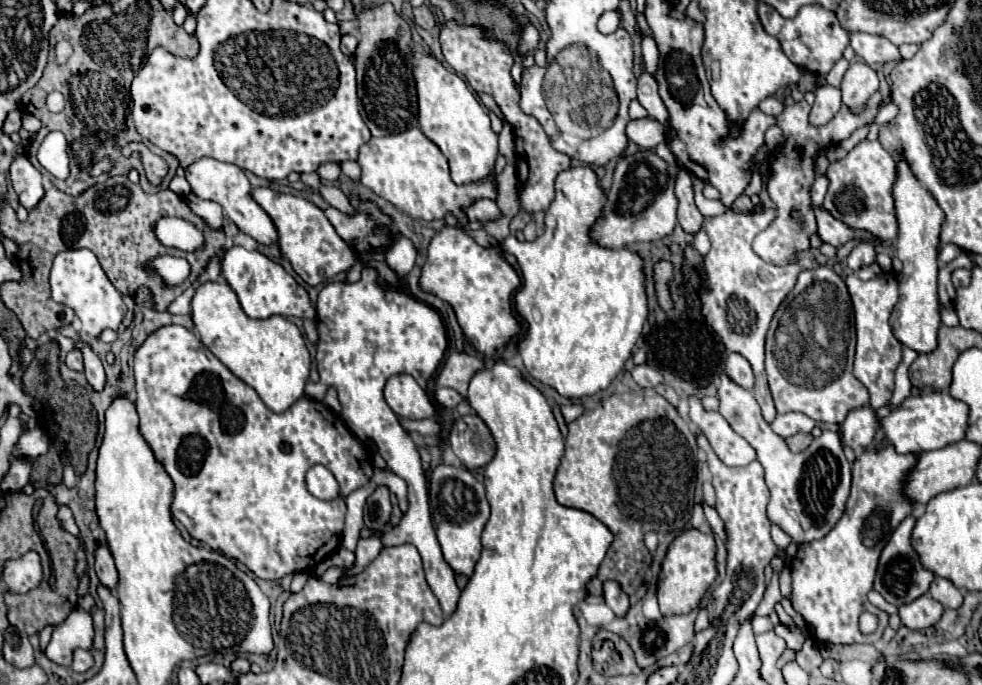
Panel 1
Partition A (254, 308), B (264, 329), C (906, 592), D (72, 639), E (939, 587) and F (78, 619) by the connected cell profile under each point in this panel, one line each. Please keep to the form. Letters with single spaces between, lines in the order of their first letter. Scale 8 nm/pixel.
A
B
C
D F
E

